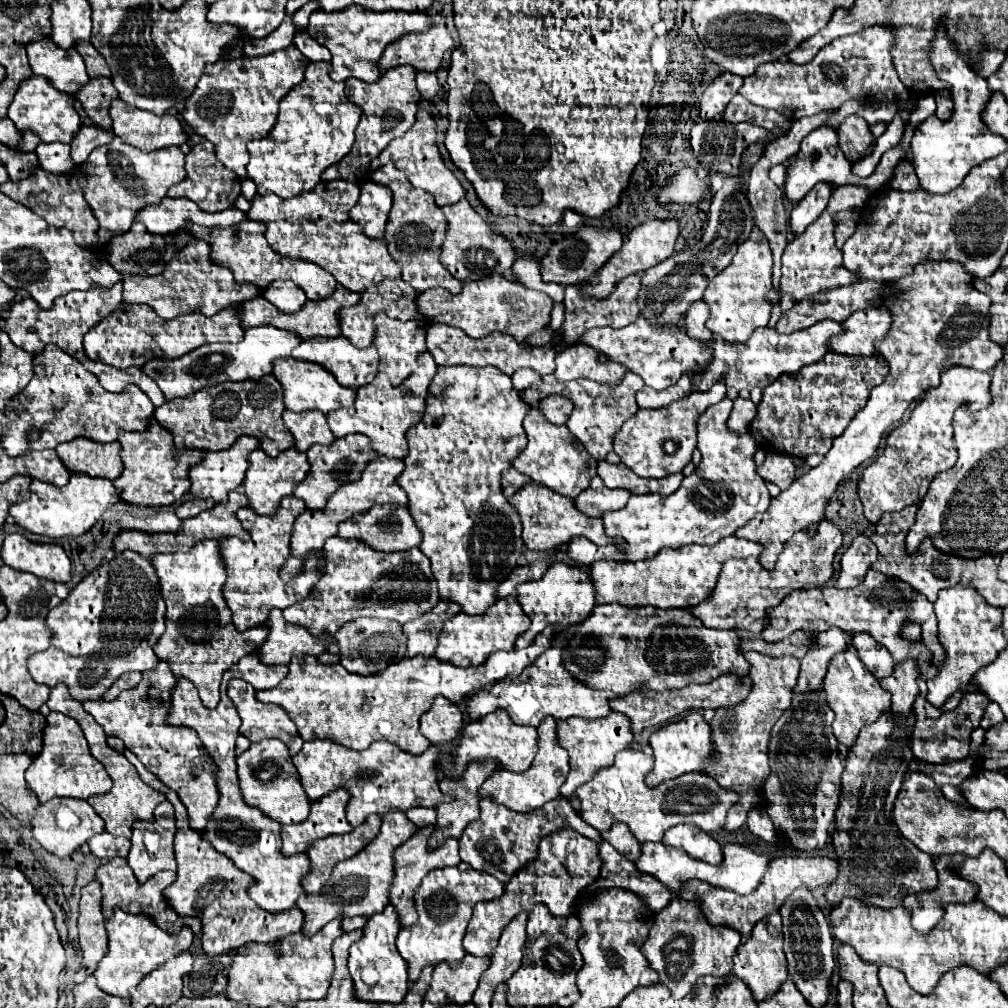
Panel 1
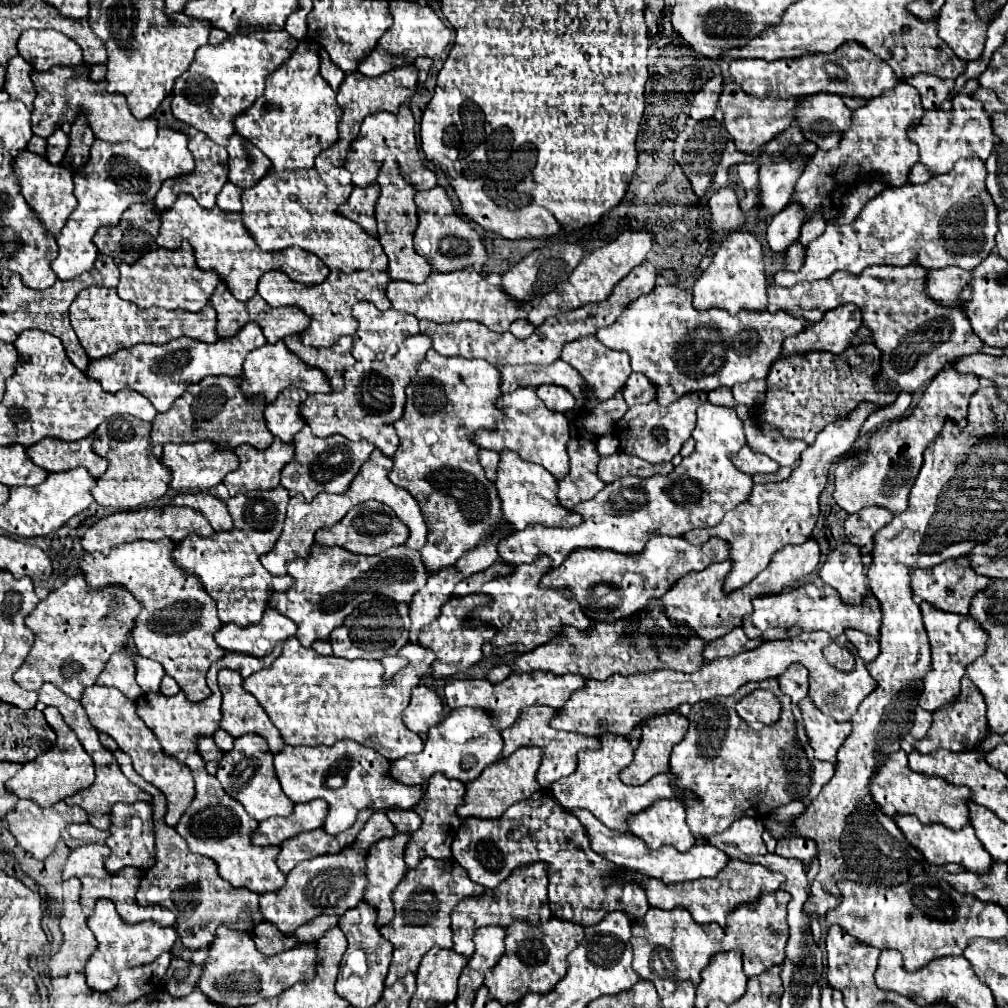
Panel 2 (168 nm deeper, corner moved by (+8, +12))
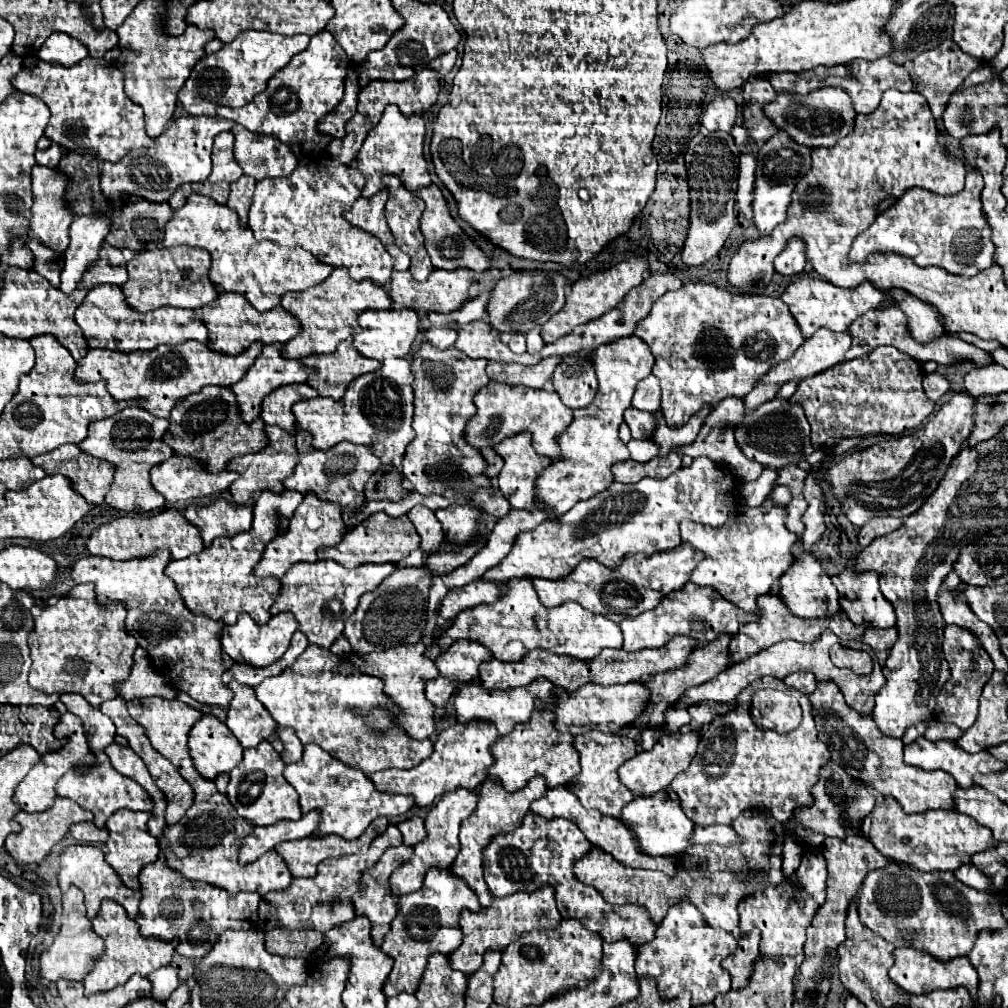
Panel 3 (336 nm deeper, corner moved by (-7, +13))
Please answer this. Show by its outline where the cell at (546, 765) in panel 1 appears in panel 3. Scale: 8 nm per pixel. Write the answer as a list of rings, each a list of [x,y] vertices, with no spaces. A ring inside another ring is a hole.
[[[543,777],[531,779],[523,789],[519,789],[519,793],[507,793],[499,783],[495,783],[491,779],[485,779],[481,783],[479,793],[477,793],[479,795],[477,807],[461,825],[461,833],[459,833],[461,849],[449,867],[449,871],[455,873],[455,877],[463,877],[463,881],[467,881],[467,885],[471,885],[471,889],[475,889],[475,893],[479,893],[481,907],[491,905],[491,899],[493,899],[491,891],[487,889],[487,883],[483,881],[483,847],[487,847],[487,843],[493,841],[495,835],[511,833],[511,829],[519,827],[523,823],[523,817],[529,811],[531,801],[543,797],[543,793],[547,793]]]

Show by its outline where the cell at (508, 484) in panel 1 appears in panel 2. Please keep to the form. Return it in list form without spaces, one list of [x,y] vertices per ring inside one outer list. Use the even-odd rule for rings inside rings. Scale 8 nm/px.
[[[480,450],[478,458],[480,458],[480,464],[484,466],[484,472],[486,472],[486,478],[488,480],[496,480],[496,470],[498,470],[498,464],[500,464],[500,454],[498,452],[492,452],[492,450]]]

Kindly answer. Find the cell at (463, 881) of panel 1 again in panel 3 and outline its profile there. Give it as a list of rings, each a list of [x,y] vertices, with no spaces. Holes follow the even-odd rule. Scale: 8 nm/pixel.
[[[429,869],[419,891],[399,897],[397,917],[391,921],[391,931],[385,935],[381,945],[383,953],[395,961],[393,971],[387,977],[387,985],[383,987],[385,997],[393,997],[397,993],[415,993],[431,953],[449,955],[461,945],[463,933],[457,921],[463,909],[481,909],[477,895],[467,887],[465,881],[451,875],[447,869]]]

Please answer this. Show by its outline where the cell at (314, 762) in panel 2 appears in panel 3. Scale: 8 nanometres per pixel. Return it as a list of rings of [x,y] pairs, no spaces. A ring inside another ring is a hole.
[[[305,745],[301,761],[287,765],[283,771],[283,777],[299,793],[301,813],[309,813],[311,809],[317,809],[321,813],[321,823],[317,829],[319,837],[339,835],[339,837],[351,841],[351,839],[361,837],[373,819],[405,815],[413,807],[411,797],[379,793],[375,789],[375,785],[371,781],[367,781],[363,771],[341,763],[339,759],[335,759],[327,751],[323,751],[319,745]]]

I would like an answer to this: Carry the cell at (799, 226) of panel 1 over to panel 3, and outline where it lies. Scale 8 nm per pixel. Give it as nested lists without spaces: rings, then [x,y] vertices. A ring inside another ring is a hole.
[[[793,239],[791,245],[775,259],[775,271],[785,277],[795,277],[803,271],[805,267],[805,247],[799,239]]]

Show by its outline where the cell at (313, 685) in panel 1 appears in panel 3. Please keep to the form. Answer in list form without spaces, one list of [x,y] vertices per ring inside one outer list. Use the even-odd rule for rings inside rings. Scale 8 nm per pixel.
[[[309,645],[281,675],[267,677],[259,683],[255,687],[255,695],[279,725],[295,729],[303,745],[315,743],[331,757],[349,767],[361,769],[367,775],[389,767],[413,769],[433,753],[433,743],[429,739],[423,739],[417,745],[417,741],[407,737],[401,729],[391,729],[391,733],[375,733],[365,725],[365,717],[353,715],[349,711],[351,707],[387,709],[387,705],[393,703],[387,701],[383,681],[379,677],[363,675],[351,669],[347,661],[323,647]],[[413,751],[417,757],[411,757]]]

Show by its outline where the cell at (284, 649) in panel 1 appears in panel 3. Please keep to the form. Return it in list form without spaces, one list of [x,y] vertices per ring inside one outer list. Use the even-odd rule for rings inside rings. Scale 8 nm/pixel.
[[[241,613],[237,623],[231,627],[223,627],[221,631],[221,649],[235,661],[235,663],[245,663],[251,667],[265,667],[283,657],[283,653],[289,647],[291,635],[297,631],[297,621],[291,613],[277,613],[275,617],[269,619],[269,623],[259,625],[255,623],[247,613]]]

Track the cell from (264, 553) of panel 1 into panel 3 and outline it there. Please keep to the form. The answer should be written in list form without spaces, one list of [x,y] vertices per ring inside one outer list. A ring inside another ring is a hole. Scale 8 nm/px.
[[[263,491],[255,503],[251,531],[235,537],[219,537],[199,555],[191,555],[181,561],[171,561],[165,573],[175,581],[187,609],[195,615],[207,615],[215,621],[223,621],[225,625],[235,625],[239,613],[247,613],[257,623],[267,623],[271,619],[269,607],[273,605],[273,599],[279,595],[281,583],[275,577],[255,577],[253,567],[259,563],[265,545],[275,539],[279,515],[291,519],[301,501],[303,495],[297,491]]]

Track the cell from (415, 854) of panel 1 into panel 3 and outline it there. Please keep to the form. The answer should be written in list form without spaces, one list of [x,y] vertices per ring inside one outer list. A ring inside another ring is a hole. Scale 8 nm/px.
[[[401,845],[401,847],[391,847],[383,853],[383,857],[379,859],[377,865],[373,865],[371,869],[363,871],[361,875],[361,883],[359,883],[359,893],[355,893],[355,897],[351,897],[351,903],[355,905],[355,913],[357,915],[363,915],[371,921],[371,939],[375,941],[375,945],[379,947],[383,943],[383,937],[385,933],[391,929],[389,923],[393,921],[395,913],[397,913],[397,897],[391,895],[391,889],[389,889],[389,883],[387,879],[391,877],[393,869],[403,865],[405,861],[409,861],[413,855],[413,847],[407,847],[407,845]]]

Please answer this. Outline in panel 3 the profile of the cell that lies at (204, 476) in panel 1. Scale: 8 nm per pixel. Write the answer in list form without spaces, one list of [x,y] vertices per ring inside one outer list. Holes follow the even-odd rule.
[[[177,457],[163,461],[151,469],[151,485],[165,497],[165,503],[187,501],[195,497],[219,495],[239,475],[237,473],[209,473],[197,461],[189,457]]]

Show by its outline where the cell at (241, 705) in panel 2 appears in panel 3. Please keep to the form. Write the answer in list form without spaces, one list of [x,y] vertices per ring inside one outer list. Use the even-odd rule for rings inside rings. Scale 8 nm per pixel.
[[[233,683],[235,697],[227,707],[225,725],[233,731],[243,747],[255,747],[261,741],[271,741],[275,751],[281,753],[283,743],[275,733],[275,721],[271,719],[269,711],[259,703],[255,697],[253,687]]]

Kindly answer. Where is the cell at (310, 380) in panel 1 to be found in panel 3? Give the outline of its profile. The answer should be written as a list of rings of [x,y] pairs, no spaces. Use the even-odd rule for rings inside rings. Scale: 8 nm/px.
[[[263,345],[259,357],[251,365],[251,369],[247,369],[243,381],[239,381],[235,387],[231,387],[233,393],[235,393],[235,399],[239,401],[239,413],[241,413],[243,421],[251,423],[253,419],[259,417],[261,401],[263,401],[263,397],[267,397],[267,393],[271,393],[271,391],[275,391],[277,387],[283,387],[283,385],[305,383],[309,373],[311,373],[311,369],[303,367],[299,361],[291,361],[291,359],[281,357],[281,345]]]

